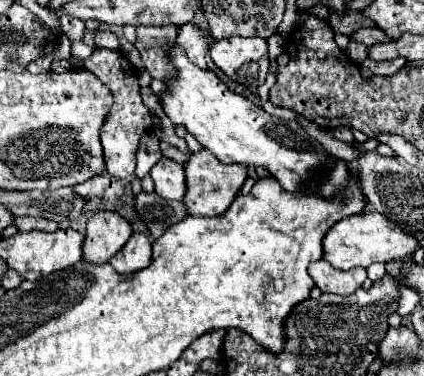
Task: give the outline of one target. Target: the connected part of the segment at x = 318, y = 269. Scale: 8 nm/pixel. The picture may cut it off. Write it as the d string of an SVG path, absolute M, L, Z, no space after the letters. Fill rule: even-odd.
M323 258L309 266L309 274L315 280L315 286L321 288L321 292L331 292L331 294L339 294L339 296L353 294L357 288L361 288L361 284L367 278L365 268L339 270L335 266L331 266L329 262L325 262Z

